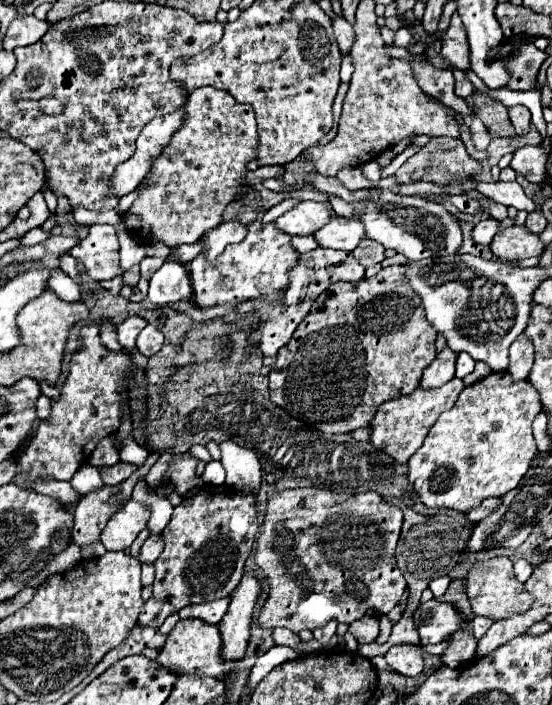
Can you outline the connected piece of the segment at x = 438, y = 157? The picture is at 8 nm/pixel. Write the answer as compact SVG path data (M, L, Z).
M434 138L418 154L408 158L396 172L398 184L410 184L414 180L428 180L446 184L450 176L474 178L478 164L468 156L462 140Z

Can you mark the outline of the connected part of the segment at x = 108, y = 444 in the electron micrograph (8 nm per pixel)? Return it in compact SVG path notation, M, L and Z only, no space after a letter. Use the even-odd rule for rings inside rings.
M114 436L104 438L104 440L96 446L96 450L92 452L92 456L90 456L90 464L96 466L96 468L112 466L112 464L116 464L118 460L120 460L120 456L118 456L118 450L114 448Z

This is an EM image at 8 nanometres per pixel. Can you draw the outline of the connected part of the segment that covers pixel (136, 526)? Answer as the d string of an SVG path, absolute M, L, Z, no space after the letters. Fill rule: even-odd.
M130 500L120 512L116 512L106 528L102 530L102 544L106 550L124 550L130 548L134 538L146 528L146 520L150 518L150 510L140 504Z

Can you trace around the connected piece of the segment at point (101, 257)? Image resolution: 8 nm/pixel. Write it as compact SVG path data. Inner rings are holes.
M92 224L88 236L78 242L70 254L84 266L84 272L96 280L110 280L118 270L118 234L116 226L110 224Z

